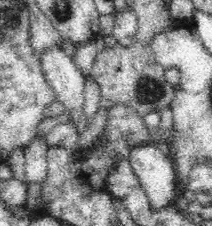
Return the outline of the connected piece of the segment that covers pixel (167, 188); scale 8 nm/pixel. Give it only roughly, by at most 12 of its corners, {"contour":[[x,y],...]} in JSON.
{"contour":[[145,141],[127,159],[153,209],[179,195],[169,153]]}

